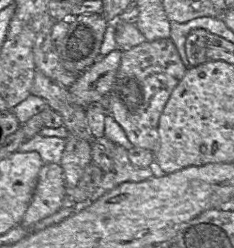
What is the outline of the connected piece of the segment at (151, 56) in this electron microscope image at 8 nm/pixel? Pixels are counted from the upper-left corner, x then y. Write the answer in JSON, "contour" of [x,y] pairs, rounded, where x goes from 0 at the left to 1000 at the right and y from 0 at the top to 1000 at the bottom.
{"contour":[[[731,153],[628,165],[521,202],[513,270],[479,363],[453,395],[453,452],[526,516],[573,593],[650,613],[679,601],[679,476],[735,367],[795,286]]]}

